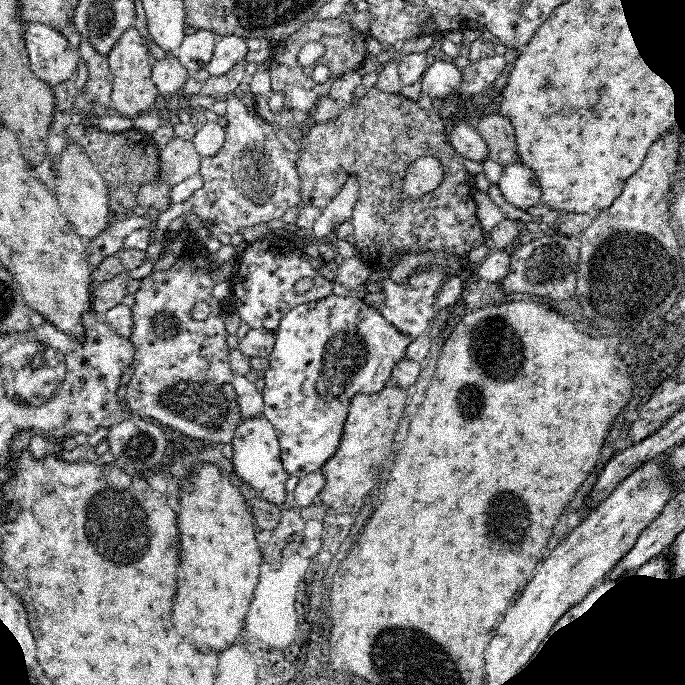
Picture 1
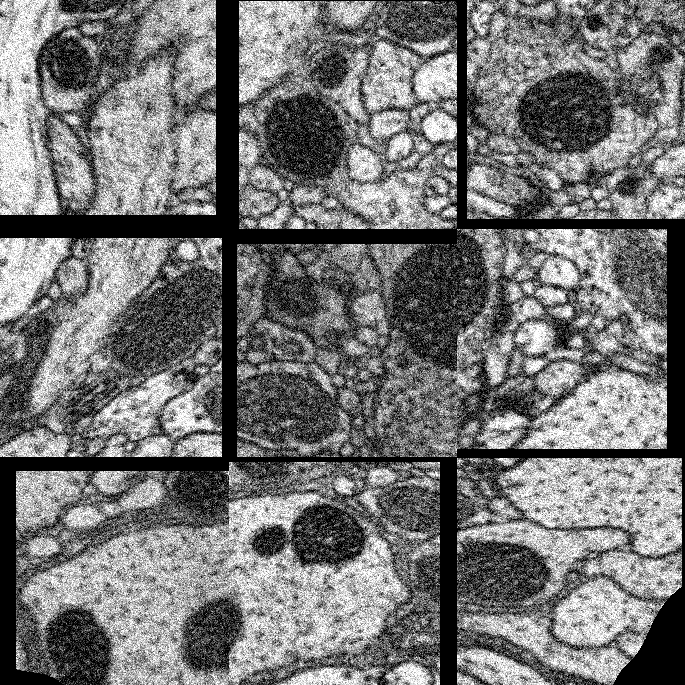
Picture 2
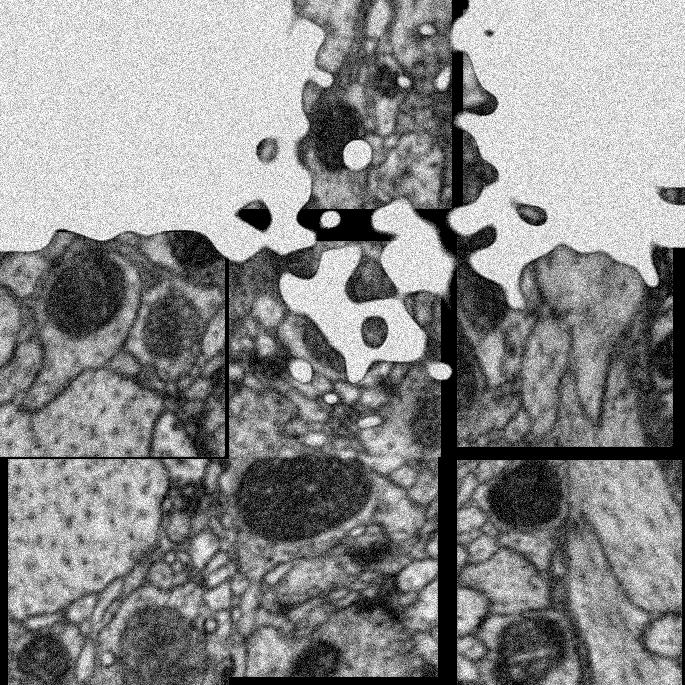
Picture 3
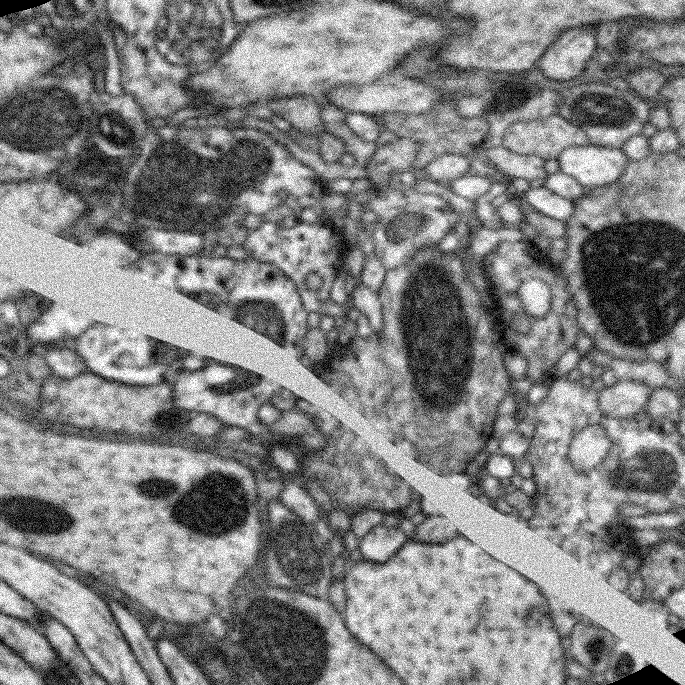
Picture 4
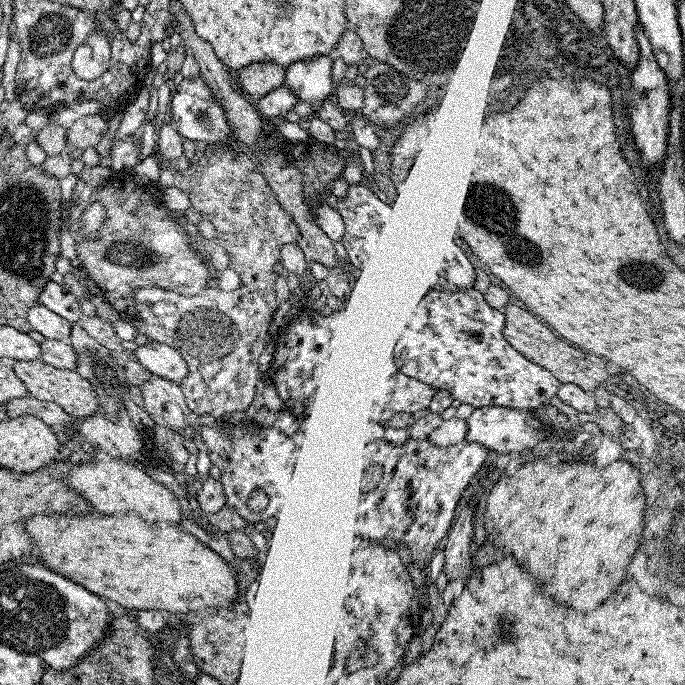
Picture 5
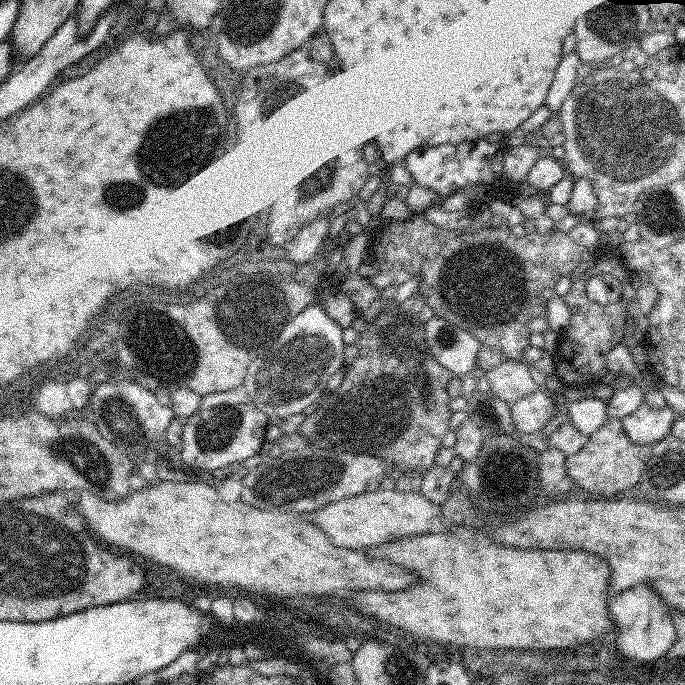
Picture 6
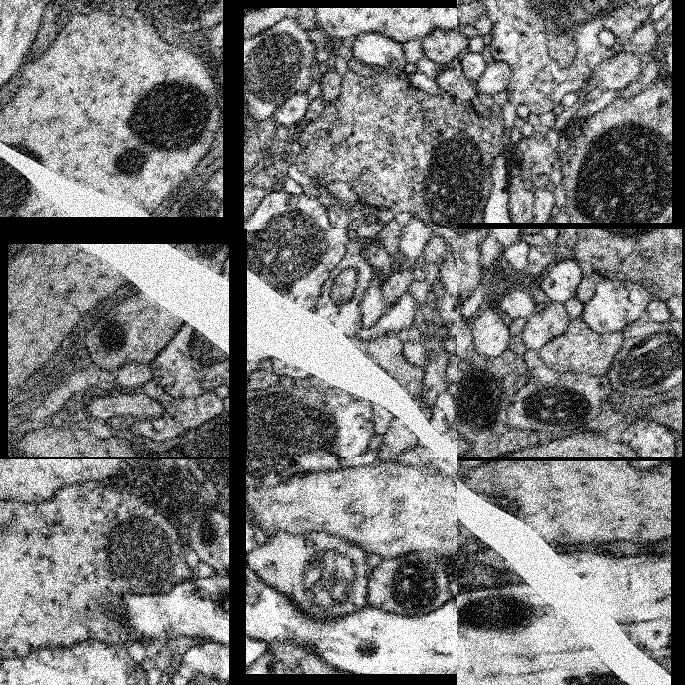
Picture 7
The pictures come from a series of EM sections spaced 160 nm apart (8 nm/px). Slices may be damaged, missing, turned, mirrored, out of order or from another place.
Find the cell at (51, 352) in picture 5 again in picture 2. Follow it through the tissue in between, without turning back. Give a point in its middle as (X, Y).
(387, 123)

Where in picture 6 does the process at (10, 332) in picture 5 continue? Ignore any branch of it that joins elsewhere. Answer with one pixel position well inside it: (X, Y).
(648, 425)

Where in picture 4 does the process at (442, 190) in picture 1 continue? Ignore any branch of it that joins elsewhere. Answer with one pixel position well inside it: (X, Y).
(437, 381)

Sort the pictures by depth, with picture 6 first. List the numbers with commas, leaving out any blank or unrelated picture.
6, 3, 2, 7, 4, 1, 5

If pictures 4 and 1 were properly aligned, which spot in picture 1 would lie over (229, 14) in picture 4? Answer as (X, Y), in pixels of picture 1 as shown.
(20, 331)

